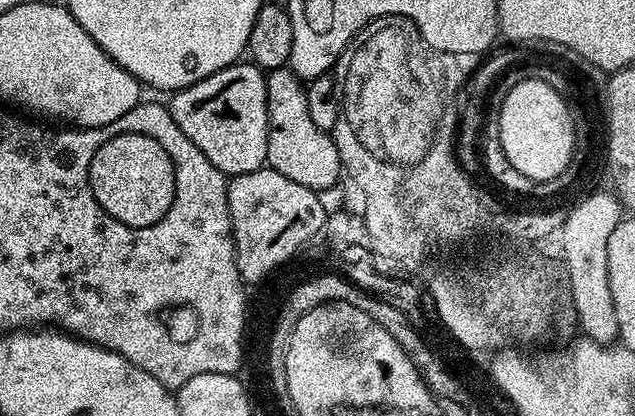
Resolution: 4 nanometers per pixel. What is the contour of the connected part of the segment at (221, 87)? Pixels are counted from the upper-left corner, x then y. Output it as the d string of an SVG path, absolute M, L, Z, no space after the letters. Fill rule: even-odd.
M238 61L190 87L176 92L168 104L175 125L199 145L199 149L226 176L258 171L266 166L269 110L266 72L252 61Z

